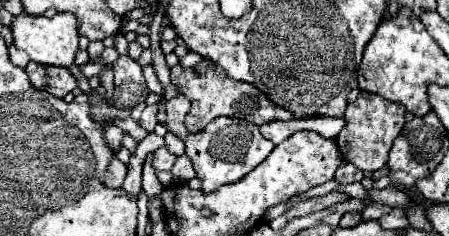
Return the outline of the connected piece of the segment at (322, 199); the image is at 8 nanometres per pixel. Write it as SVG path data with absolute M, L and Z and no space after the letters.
M333 190L325 196L319 196L319 198L309 198L301 204L295 204L289 212L285 212L287 218L299 218L299 216L307 216L307 214L313 214L313 212L319 212L319 210L325 210L337 202L343 202L343 200L349 200L349 194L345 192L339 192L339 190Z

